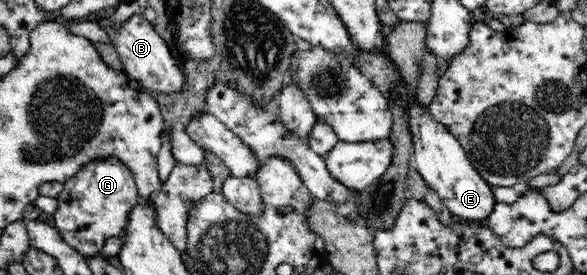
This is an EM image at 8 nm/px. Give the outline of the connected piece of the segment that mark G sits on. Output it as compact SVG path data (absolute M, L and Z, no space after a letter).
M89 162L63 183L63 190L57 197L59 207L48 220L58 229L62 240L83 258L93 258L99 255L106 239L123 234L133 207L140 203L139 196L136 181L123 163Z

